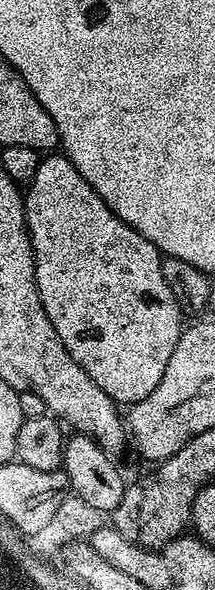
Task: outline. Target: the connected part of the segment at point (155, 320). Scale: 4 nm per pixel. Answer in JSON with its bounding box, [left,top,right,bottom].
[24,152,184,404]

